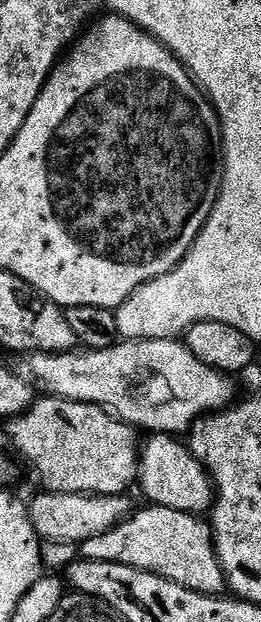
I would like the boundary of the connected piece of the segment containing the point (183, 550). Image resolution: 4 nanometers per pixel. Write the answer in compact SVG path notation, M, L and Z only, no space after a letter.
M145 505L142 511L134 510L129 518L107 529L107 533L99 533L99 537L91 537L86 543L80 544L79 555L80 558L91 561L118 563L147 573L155 573L159 577L183 585L189 591L198 591L204 595L220 596L227 587L225 574L219 565L219 557L213 544L212 526L202 516L183 513L179 509Z

